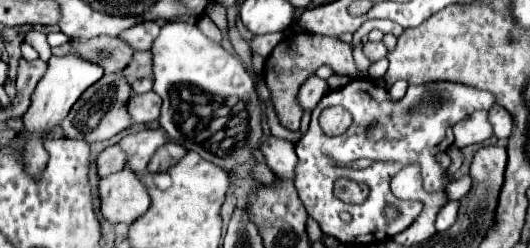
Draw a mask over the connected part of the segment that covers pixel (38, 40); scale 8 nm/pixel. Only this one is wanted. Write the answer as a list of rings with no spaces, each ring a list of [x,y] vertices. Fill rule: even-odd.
[[[31,29],[31,31],[27,33],[27,37],[31,37],[31,45],[33,45],[33,49],[39,53],[39,59],[49,61],[53,53],[51,53],[51,47],[49,47],[49,43],[47,43],[47,39],[45,39],[45,33],[41,33],[41,31],[37,31],[37,29]]]

